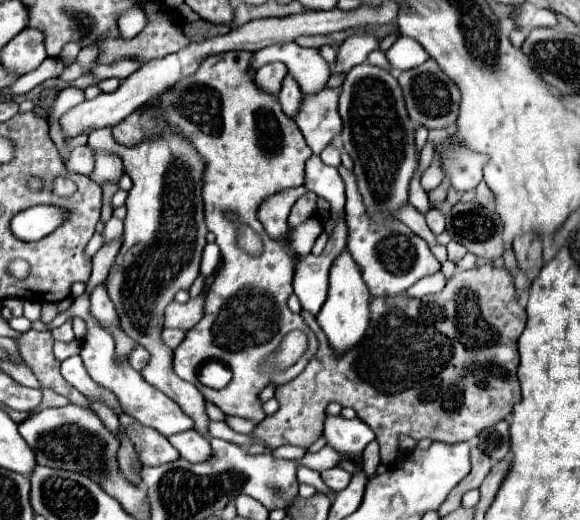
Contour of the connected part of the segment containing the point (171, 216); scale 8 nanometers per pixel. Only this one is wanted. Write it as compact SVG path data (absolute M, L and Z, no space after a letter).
M105 126L89 134L89 146L119 156L125 172L133 180L133 188L127 198L123 246L109 270L105 288L115 304L123 330L151 354L141 376L147 384L175 400L179 408L193 418L195 432L209 436L209 416L205 412L203 394L193 384L179 380L179 376L171 372L173 350L159 340L165 306L173 302L179 290L189 290L199 276L201 252L207 244L201 198L205 160L185 136L171 132L161 132L137 146L121 146L111 134L111 126Z

